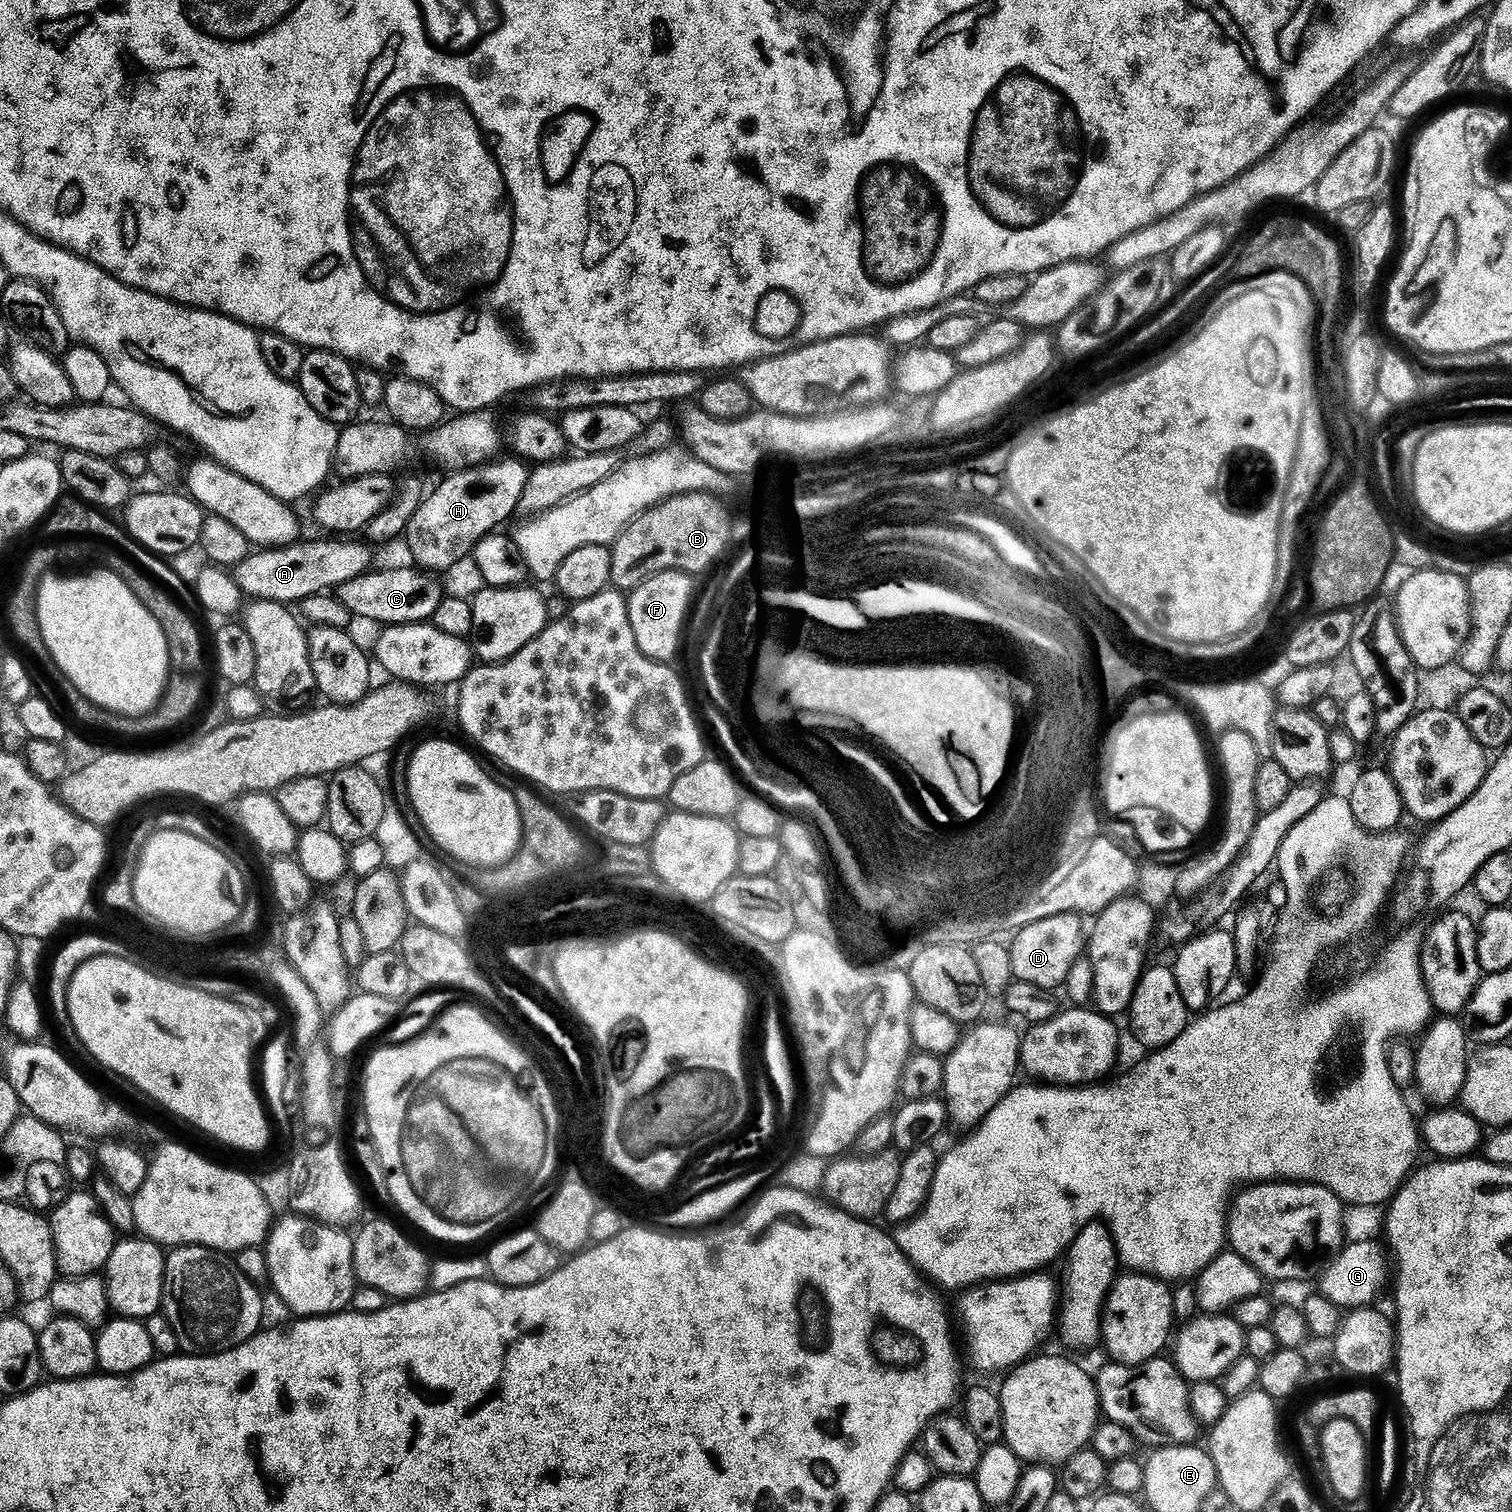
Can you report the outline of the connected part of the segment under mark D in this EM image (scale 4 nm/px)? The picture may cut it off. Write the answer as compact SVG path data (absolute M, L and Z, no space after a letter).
M1045 915L1044 920L1022 928L1010 940L1012 953L1012 975L1023 984L1033 984L1049 990L1056 990L1068 979L1074 962L1068 964L1070 958L1081 959L1086 948L1085 921L1079 915L1054 916Z

